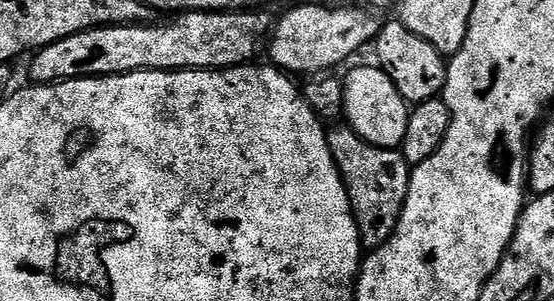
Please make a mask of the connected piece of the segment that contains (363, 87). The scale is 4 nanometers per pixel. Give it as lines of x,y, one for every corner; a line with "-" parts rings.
363,65
343,76
343,114
347,124
361,139
374,147
397,150
401,148
407,132
411,110
406,100
400,97
399,91
392,85
386,72
379,66
373,66

